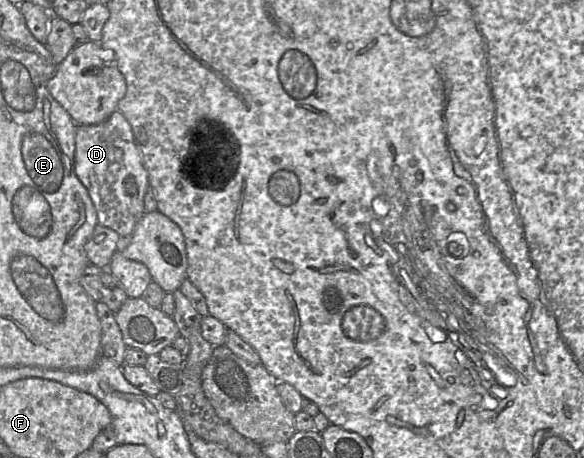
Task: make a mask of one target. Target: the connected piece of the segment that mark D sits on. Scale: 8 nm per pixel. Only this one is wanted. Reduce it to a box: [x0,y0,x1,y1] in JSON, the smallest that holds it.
[74,110,149,238]

